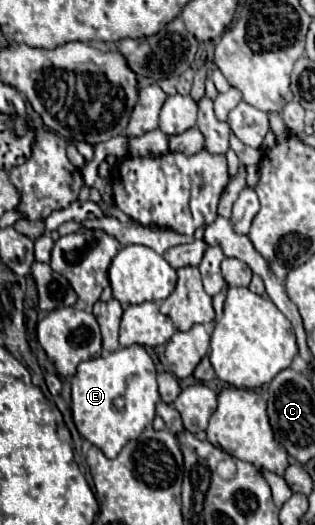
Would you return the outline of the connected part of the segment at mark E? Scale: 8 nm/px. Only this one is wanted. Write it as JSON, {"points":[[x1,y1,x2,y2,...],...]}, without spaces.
{"points":[[140,344,80,362,72,380,74,424,80,436,98,446,108,458,116,458,128,440,136,440,136,436,152,424,158,400,156,368]]}

